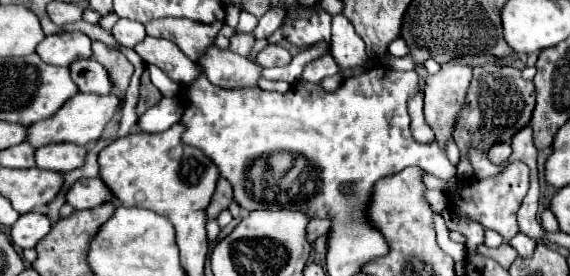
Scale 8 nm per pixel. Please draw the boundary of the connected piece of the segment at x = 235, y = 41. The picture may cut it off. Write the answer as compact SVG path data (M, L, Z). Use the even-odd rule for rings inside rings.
M236 32L230 38L230 50L236 52L236 54L240 54L240 56L244 56L244 58L248 58L254 42L256 42L256 38L252 34L240 34L240 32Z

